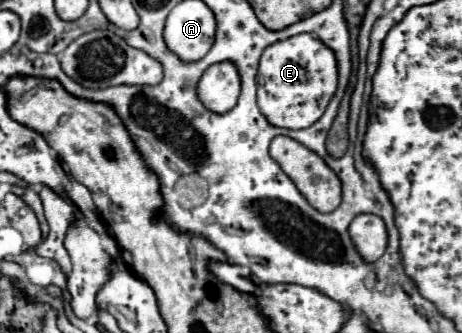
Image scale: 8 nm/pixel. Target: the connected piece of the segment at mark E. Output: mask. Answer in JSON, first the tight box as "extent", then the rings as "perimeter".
{"extent":[257,34,337,130],"perimeter":[[[297,34],[263,50],[257,72],[257,104],[263,116],[279,128],[301,130],[315,124],[337,88],[337,60],[311,34]]]}

